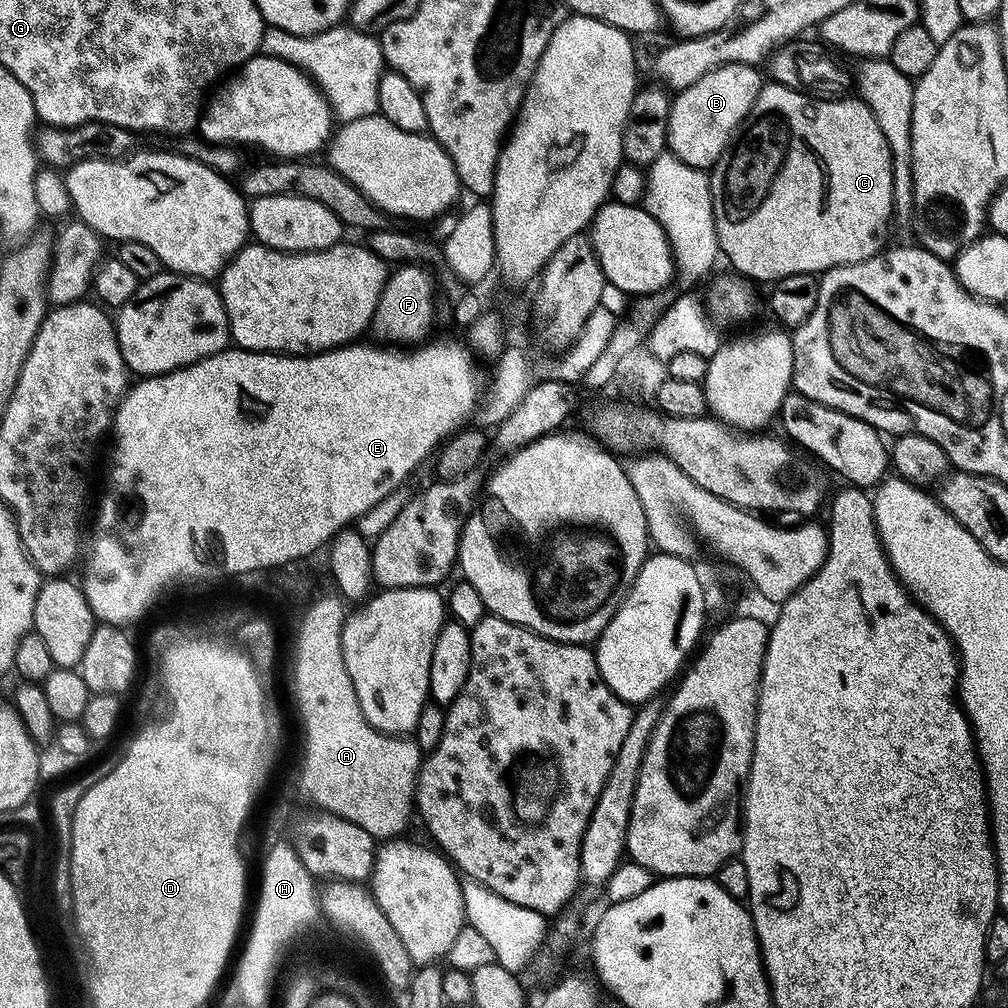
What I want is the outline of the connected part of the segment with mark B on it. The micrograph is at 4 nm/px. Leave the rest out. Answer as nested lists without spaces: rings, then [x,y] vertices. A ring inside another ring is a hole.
[[[727,64],[698,78],[694,86],[675,93],[668,123],[670,152],[690,167],[711,169],[731,145],[740,123],[750,114],[762,87],[760,71],[751,64]]]

